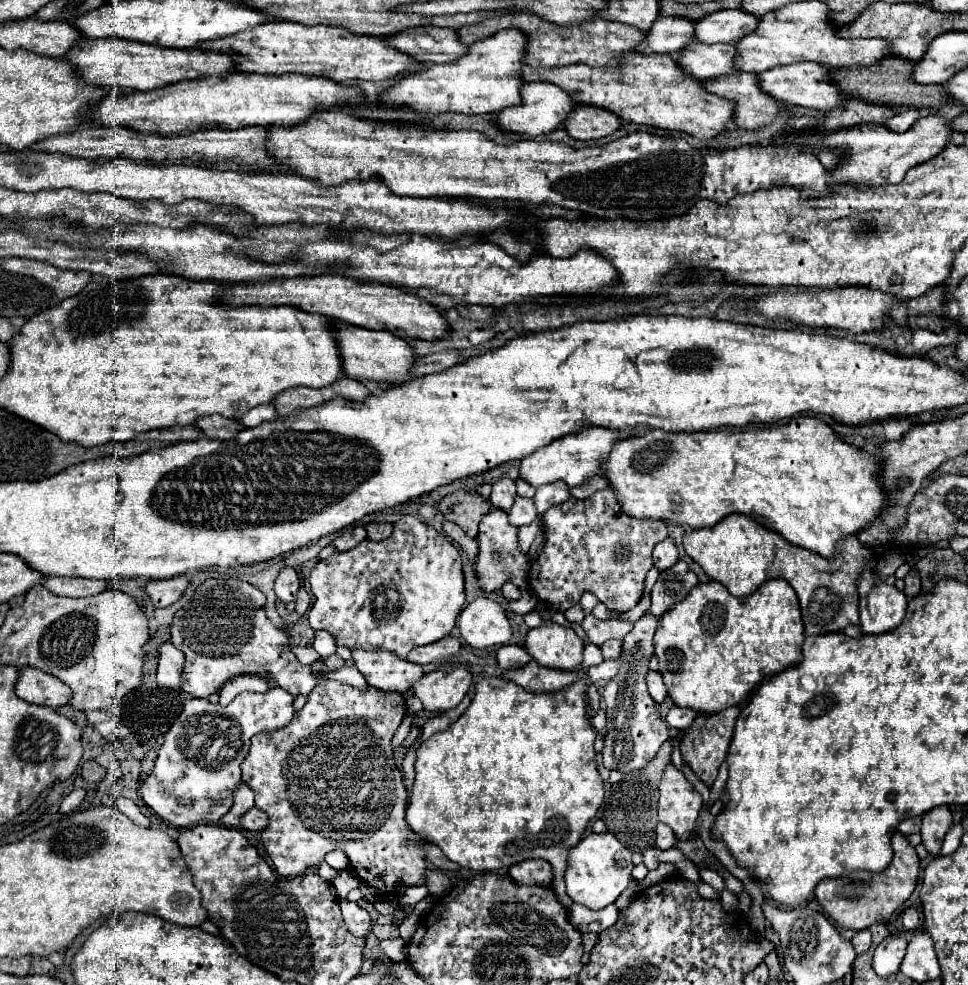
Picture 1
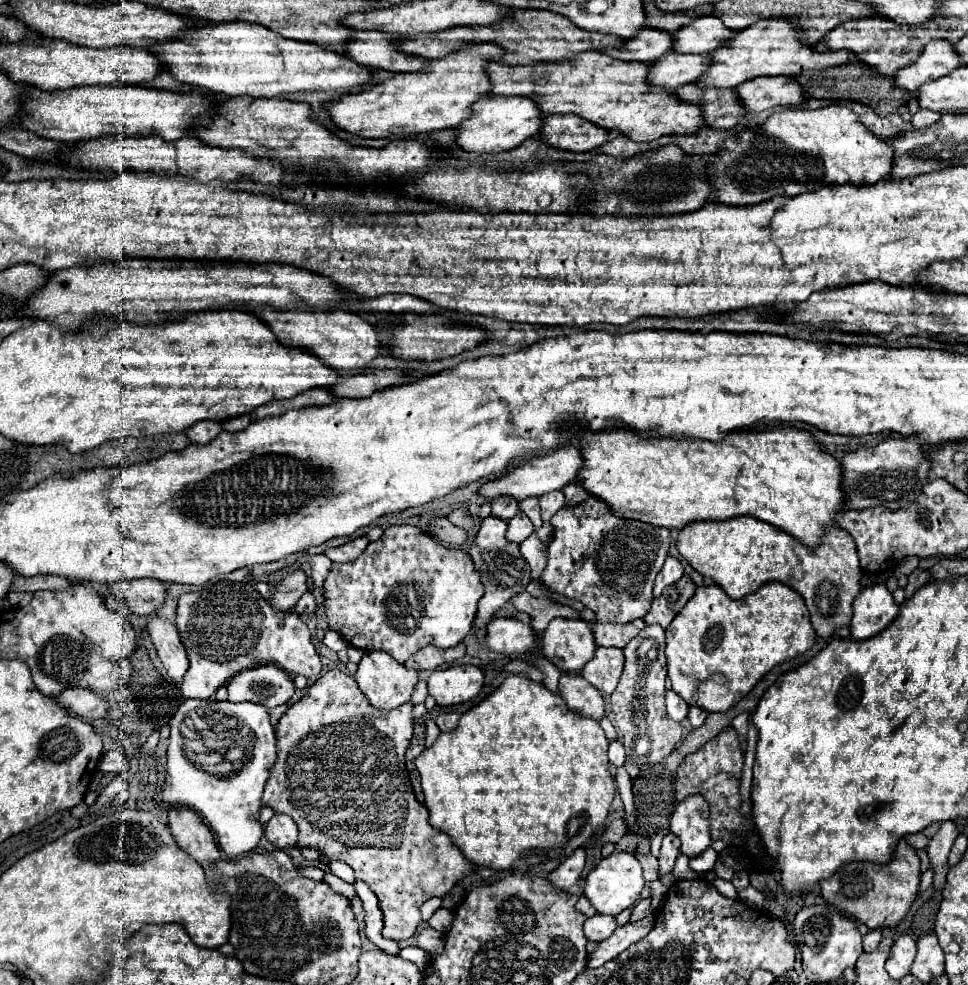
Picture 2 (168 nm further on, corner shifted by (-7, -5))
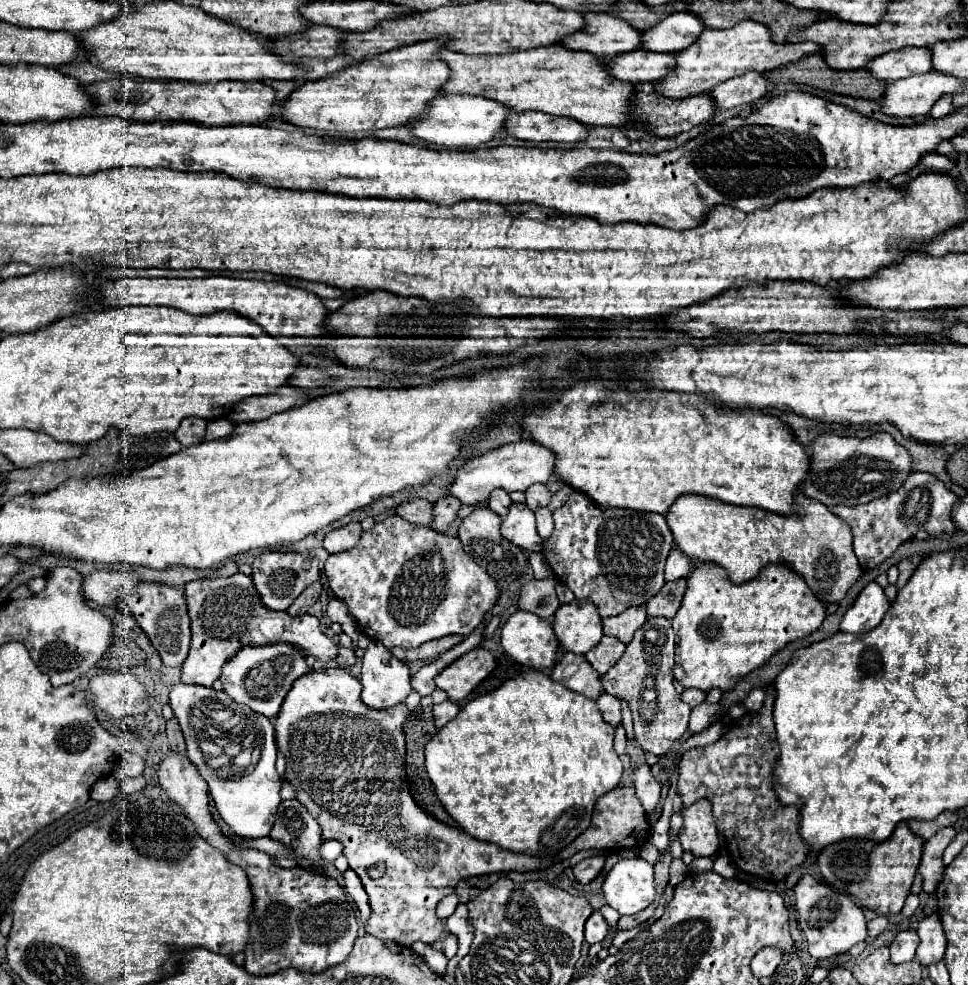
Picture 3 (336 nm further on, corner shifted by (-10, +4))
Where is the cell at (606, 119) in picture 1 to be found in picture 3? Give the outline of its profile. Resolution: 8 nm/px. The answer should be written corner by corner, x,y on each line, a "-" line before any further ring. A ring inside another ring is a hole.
513,113
505,121
505,131
521,141
559,141
559,143
577,143
587,139
587,129
575,119
551,117
541,113

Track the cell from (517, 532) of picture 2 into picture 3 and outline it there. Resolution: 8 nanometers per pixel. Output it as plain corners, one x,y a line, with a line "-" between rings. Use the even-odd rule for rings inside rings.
513,503
501,523
501,535
525,551
539,551
543,539
535,527
535,515
523,503

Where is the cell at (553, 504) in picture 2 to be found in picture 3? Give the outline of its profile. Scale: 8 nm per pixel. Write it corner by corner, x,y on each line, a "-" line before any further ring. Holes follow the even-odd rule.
535,483
533,487
529,487
527,491
525,491
525,495
527,495
527,501
525,501
525,505
529,507
529,509
537,509
537,507
547,507
549,505
549,489
545,487
545,485
541,485
541,483

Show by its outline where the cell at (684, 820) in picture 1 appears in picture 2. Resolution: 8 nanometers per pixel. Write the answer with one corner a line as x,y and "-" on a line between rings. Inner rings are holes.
692,794
676,804
670,818
670,832
682,840
682,854
698,856
710,844
710,824
708,824
708,802
700,794

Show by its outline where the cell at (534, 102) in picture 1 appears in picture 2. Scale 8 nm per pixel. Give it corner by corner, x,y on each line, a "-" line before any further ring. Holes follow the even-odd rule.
486,96
474,104
474,116
458,126
458,144
470,152
502,152
520,146
542,130
546,114
528,96

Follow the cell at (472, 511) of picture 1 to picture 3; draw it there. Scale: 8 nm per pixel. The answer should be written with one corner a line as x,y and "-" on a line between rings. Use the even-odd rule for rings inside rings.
451,495
441,497
437,503
433,503
433,519
431,519
429,527
443,533
449,527
449,523
457,517
459,507
461,507
459,499
453,499

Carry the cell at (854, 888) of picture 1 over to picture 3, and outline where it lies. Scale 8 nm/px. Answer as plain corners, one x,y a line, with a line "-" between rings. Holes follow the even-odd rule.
899,823
893,835
881,843
871,839
845,839
823,847
819,851
817,865
823,879
835,889
847,889
849,895
857,897
861,905
873,909
875,913
893,915
903,909
905,897
909,895
917,865
921,861
923,843
925,841
915,835
907,823

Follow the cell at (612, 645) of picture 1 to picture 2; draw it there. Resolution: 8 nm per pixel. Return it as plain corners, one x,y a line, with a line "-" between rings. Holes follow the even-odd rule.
596,648
594,658
582,668
582,676
600,692
612,694
624,670
624,652
618,648

